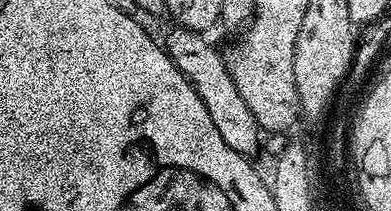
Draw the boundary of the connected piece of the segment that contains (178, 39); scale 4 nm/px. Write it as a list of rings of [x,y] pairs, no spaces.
[[[179,24],[173,27],[173,30],[162,38],[162,45],[168,51],[168,56],[188,77],[198,96],[202,96],[202,104],[206,104],[206,112],[210,112],[210,120],[218,127],[218,133],[221,134],[222,140],[226,140],[228,148],[239,154],[252,156],[260,146],[262,131],[258,120],[254,120],[254,112],[250,112],[246,100],[242,100],[242,92],[238,92],[238,84],[234,84],[232,73],[228,71],[221,51],[216,51],[204,39],[207,37],[201,31],[188,30]]]

